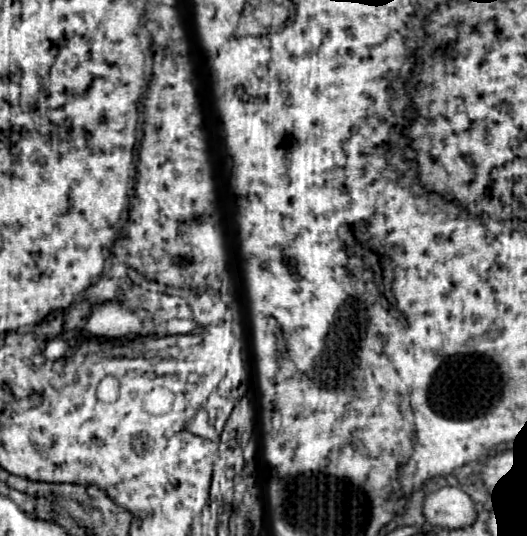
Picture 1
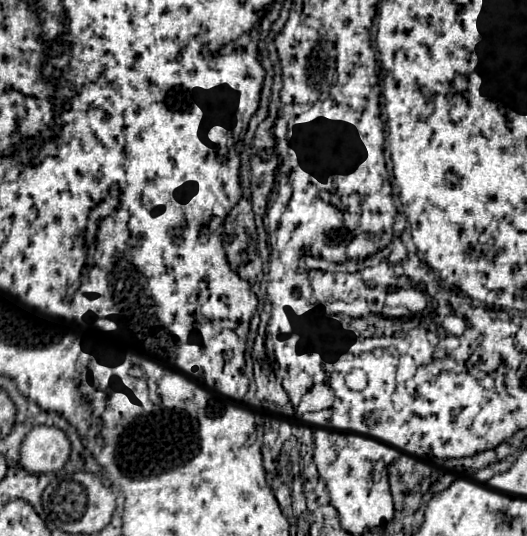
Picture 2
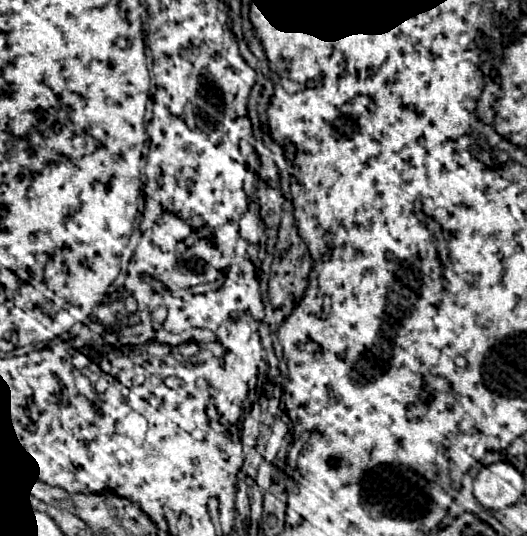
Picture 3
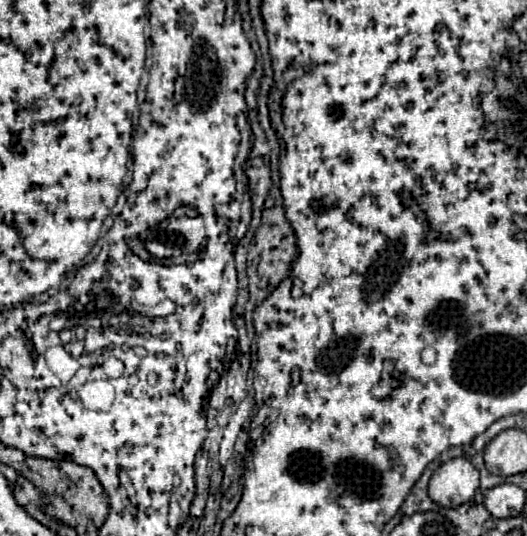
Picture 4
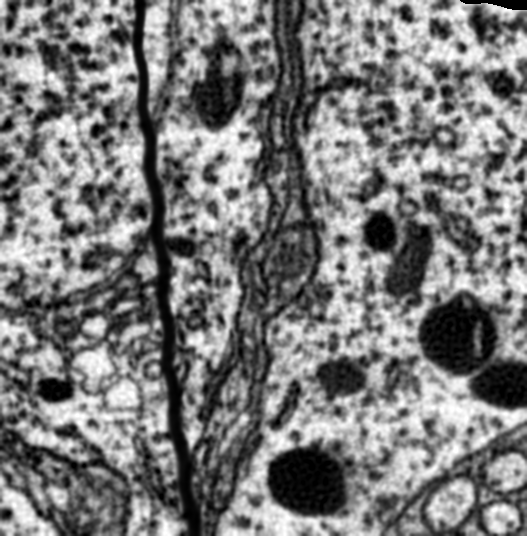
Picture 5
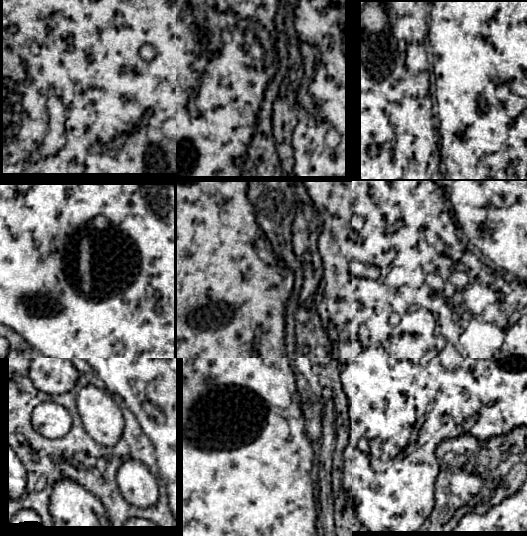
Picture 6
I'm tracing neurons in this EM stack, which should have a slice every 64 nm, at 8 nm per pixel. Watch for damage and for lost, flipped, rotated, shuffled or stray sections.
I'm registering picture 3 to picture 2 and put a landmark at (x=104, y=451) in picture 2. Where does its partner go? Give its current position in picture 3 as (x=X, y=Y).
(x=444, y=494)

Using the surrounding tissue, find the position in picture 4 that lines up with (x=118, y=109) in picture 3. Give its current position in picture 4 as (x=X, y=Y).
(x=110, y=76)

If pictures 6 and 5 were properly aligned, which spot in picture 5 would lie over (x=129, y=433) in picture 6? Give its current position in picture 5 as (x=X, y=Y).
(x=412, y=521)

